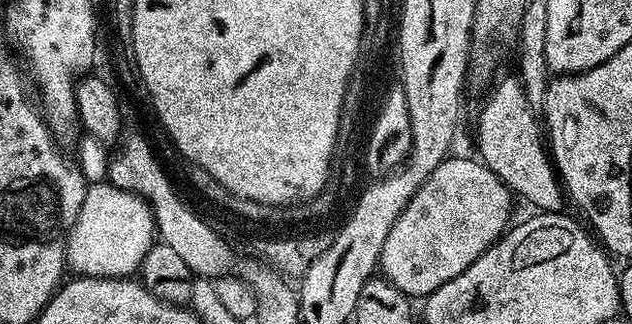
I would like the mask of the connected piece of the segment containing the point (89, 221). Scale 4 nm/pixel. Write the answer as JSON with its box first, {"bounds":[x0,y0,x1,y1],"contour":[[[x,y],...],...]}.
{"bounds":[66,180,157,278],"contour":[[[109,180],[102,181],[92,181],[84,193],[76,222],[67,234],[66,265],[85,278],[126,278],[142,267],[149,248],[157,241],[155,217],[151,205],[140,194],[117,188]]]}

